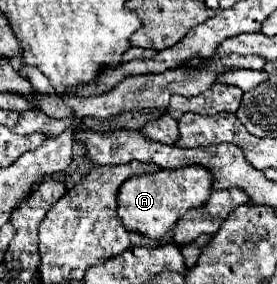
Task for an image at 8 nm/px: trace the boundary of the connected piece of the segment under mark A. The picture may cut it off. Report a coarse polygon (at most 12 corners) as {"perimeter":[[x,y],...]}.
{"perimeter":[[200,165],[132,177],[118,191],[128,231],[162,239],[212,193]]}

